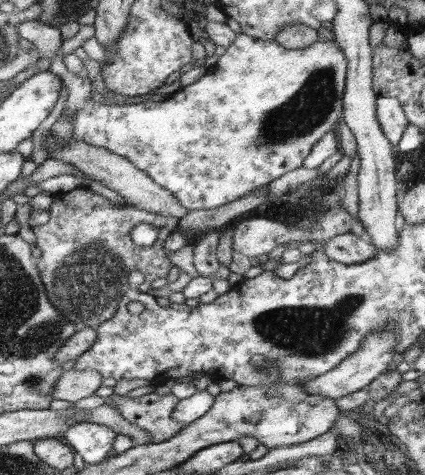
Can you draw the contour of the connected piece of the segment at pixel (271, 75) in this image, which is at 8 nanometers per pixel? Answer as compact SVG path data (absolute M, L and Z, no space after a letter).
M23 22L17 28L40 52L40 59L51 58L50 71L61 77L67 90L62 114L67 114L76 140L106 148L130 160L156 183L172 192L189 210L223 207L224 204L248 195L261 185L279 179L302 166L313 145L343 118L343 96L347 83L348 60L333 40L320 38L308 48L289 50L276 40L256 40L238 34L216 65L202 78L181 87L162 101L146 100L139 104L108 105L91 99L92 83L84 75L67 70L57 50L62 43L60 28L41 22Z

